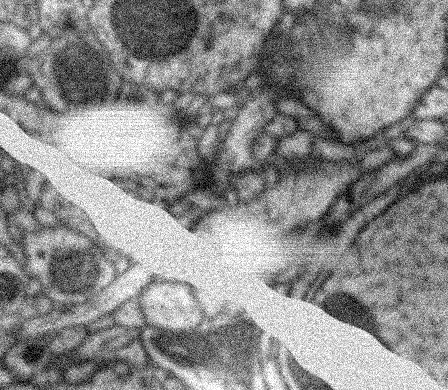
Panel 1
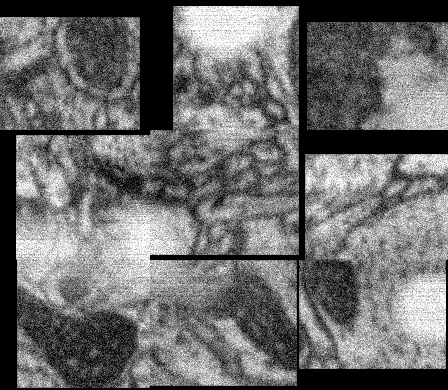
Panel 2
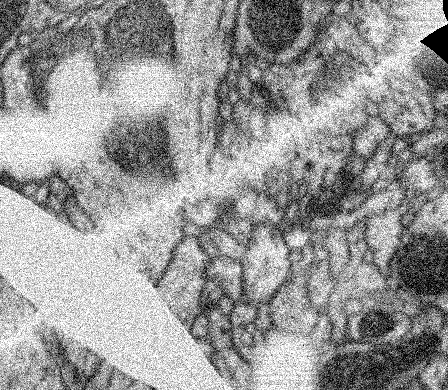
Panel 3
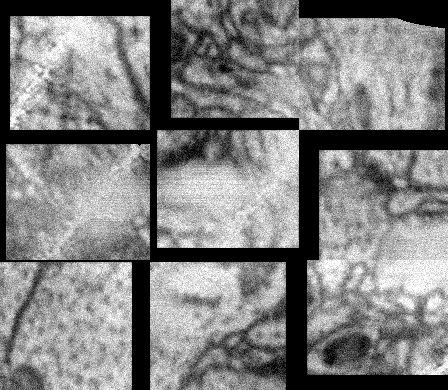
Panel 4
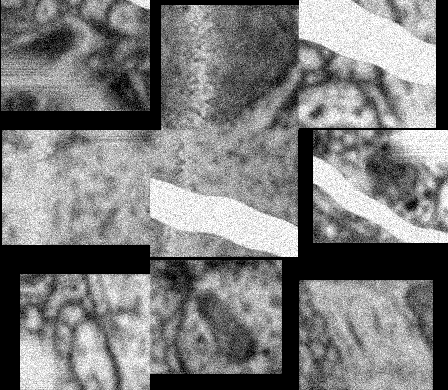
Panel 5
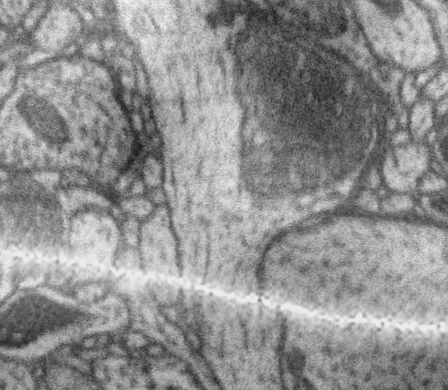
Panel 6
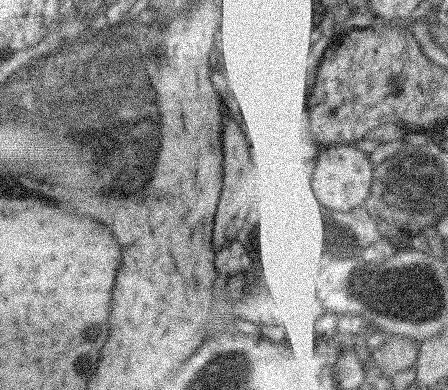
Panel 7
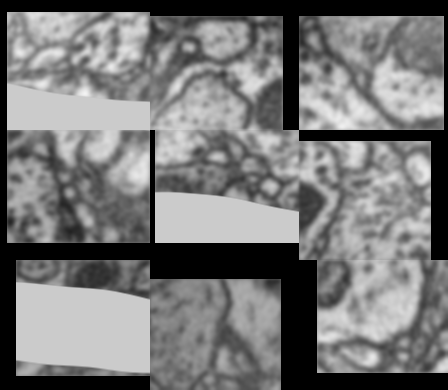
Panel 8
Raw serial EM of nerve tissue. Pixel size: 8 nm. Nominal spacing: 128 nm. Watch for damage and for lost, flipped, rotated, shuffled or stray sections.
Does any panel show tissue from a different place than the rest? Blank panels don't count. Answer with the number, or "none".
8

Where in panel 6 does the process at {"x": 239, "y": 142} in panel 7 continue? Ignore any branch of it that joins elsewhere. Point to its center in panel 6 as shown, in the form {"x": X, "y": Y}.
{"x": 159, "y": 245}

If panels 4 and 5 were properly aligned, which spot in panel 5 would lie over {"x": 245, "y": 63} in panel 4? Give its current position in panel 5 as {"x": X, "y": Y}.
{"x": 380, "y": 154}

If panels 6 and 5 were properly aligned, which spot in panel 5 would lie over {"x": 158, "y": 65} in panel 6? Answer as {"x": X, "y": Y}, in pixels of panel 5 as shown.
{"x": 331, "y": 302}

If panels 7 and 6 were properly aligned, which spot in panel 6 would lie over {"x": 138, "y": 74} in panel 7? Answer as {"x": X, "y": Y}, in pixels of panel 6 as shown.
{"x": 245, "y": 94}

